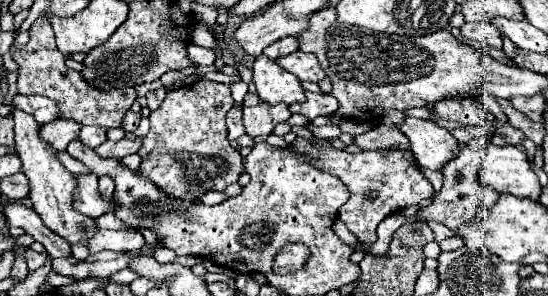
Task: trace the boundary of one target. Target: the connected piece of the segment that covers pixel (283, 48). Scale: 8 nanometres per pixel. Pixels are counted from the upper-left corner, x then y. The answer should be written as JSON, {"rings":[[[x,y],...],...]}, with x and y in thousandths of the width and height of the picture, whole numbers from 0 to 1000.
{"rings":[[[522,122],[522,128],[511,128],[504,142],[496,142],[489,162],[482,162],[482,189],[489,189],[493,203],[507,203],[511,189],[522,189],[529,176],[536,176],[544,162],[536,122]]]}

